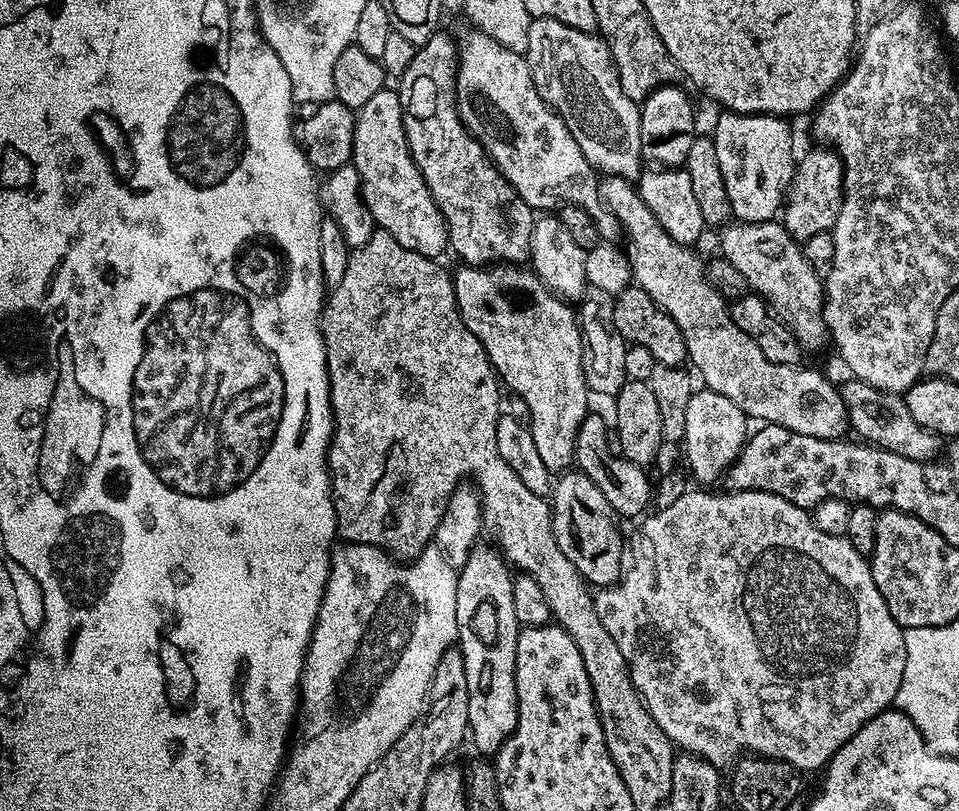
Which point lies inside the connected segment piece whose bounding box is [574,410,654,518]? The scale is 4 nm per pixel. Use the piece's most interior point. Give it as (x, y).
(626, 486)

